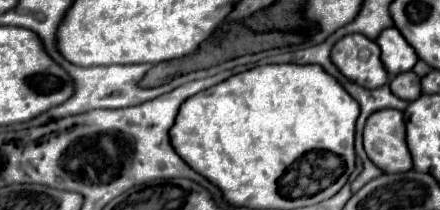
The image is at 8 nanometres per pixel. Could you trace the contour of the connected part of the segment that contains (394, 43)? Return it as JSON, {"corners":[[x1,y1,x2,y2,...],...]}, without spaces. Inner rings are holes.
{"corners":[[386,28,378,38,376,44,382,50,382,64,390,76,396,76,400,72,408,72,418,62,416,52,410,48,410,44,400,36,396,28]]}

